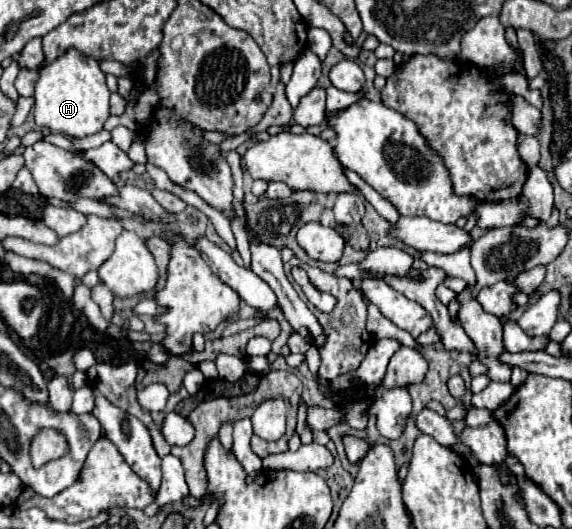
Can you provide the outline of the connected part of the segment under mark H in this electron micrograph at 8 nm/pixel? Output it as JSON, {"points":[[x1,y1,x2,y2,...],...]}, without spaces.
{"points":[[68,49,52,65,40,71,34,99,36,125,66,137,94,135,104,129,104,123,110,117,110,89,106,87,106,75,94,59,76,49]]}

